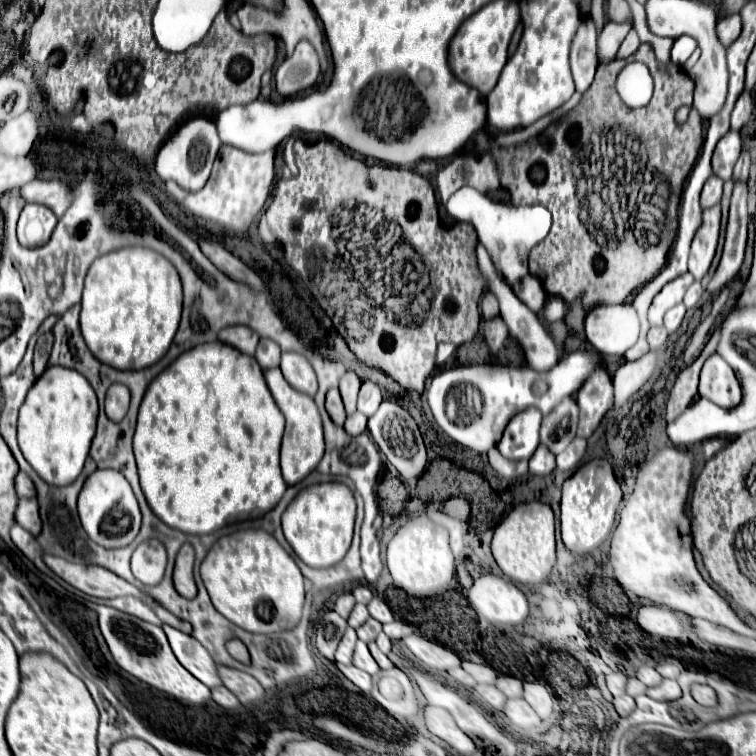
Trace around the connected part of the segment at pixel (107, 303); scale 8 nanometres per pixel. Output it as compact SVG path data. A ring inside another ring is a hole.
M127 246L99 256L85 278L81 332L103 364L117 370L141 370L165 356L181 320L181 280L173 264L159 252Z

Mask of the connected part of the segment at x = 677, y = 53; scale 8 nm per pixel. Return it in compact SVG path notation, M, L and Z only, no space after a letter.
M681 36L675 40L673 48L671 48L671 60L675 64L685 64L687 58L693 54L693 50L697 48L697 40L691 36Z

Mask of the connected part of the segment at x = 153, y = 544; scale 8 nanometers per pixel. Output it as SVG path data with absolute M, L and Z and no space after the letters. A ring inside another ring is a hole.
M153 538L141 542L137 546L137 550L133 552L131 570L133 570L135 578L139 578L143 584L161 582L165 566L167 566L167 550L165 550L165 546L161 546L161 542L157 542ZM155 576L159 576L159 580L155 580Z

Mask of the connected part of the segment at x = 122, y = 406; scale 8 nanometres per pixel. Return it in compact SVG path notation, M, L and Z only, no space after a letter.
M111 384L105 398L105 414L113 422L121 422L129 410L129 388L125 384Z

